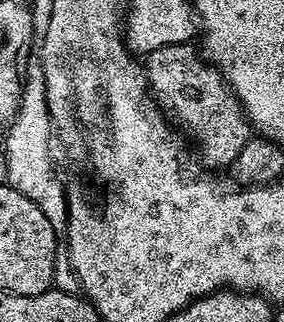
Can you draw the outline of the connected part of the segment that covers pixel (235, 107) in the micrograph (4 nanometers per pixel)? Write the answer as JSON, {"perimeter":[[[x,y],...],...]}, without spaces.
{"perimeter":[[[192,42],[172,43],[144,56],[145,82],[161,111],[167,113],[182,132],[189,131],[190,137],[201,146],[202,161],[209,167],[229,169],[235,157],[243,153],[243,145],[249,143],[251,124],[233,88],[193,46]]]}

